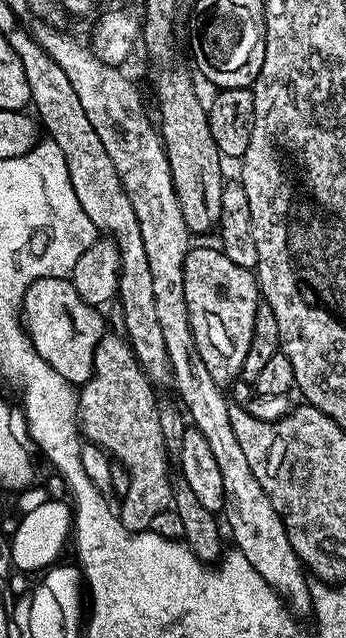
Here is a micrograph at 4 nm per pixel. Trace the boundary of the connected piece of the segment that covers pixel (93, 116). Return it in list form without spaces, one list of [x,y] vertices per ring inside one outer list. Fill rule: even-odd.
[[[38,20],[32,21],[31,31],[35,42],[39,42],[39,46],[43,46],[43,50],[47,50],[55,62],[59,62],[63,74],[71,78],[71,86],[75,86],[75,94],[79,94],[79,102],[91,126],[95,126],[99,142],[103,142],[111,162],[115,162],[115,170],[127,190],[127,198],[131,198],[131,206],[135,206],[139,234],[143,234],[143,250],[147,250],[147,266],[151,266],[155,311],[159,314],[159,326],[163,326],[163,342],[167,342],[171,384],[177,387],[176,399],[183,405],[192,427],[198,428],[203,438],[207,438],[207,446],[211,446],[211,454],[215,454],[215,462],[219,462],[225,495],[223,520],[225,516],[228,535],[229,532],[233,535],[237,543],[234,544],[236,551],[243,553],[260,576],[279,596],[285,598],[286,607],[299,618],[308,617],[313,607],[308,575],[287,538],[281,516],[275,506],[271,506],[255,474],[251,474],[251,465],[231,430],[228,414],[230,401],[198,358],[197,348],[193,344],[187,302],[183,298],[183,262],[191,247],[191,233],[175,194],[161,133],[154,121],[153,124],[149,121],[136,86],[121,73],[120,67],[103,63],[86,41],[84,44],[72,36],[72,31],[52,28]]]

